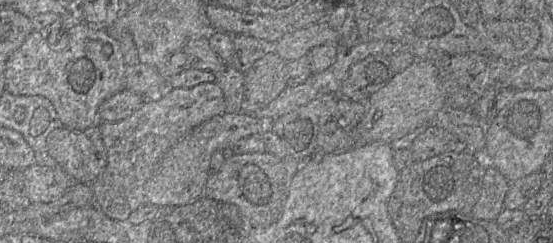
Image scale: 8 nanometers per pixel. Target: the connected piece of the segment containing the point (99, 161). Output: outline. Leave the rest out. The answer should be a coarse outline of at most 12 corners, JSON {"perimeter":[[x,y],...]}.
{"perimeter":[[98,126],[62,127],[49,155],[74,182],[92,184],[106,167]]}

